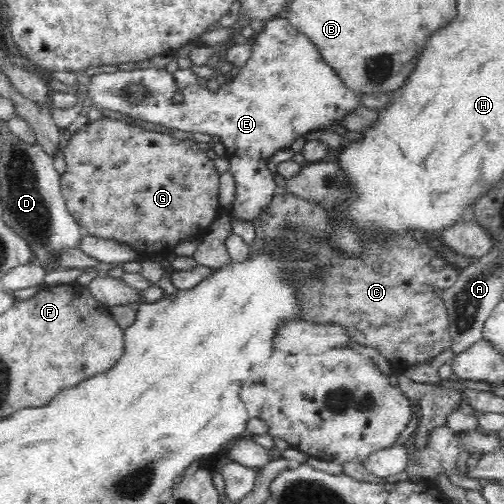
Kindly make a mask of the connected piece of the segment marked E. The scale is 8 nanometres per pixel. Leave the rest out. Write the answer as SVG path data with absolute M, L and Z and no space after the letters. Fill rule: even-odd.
M274 17L266 32L251 42L253 51L232 84L210 92L198 84L181 88L166 69L146 68L104 72L91 77L85 91L96 108L108 108L134 119L154 122L184 132L218 136L225 146L229 172L235 180L236 194L232 213L234 223L252 223L273 202L276 195L274 174L268 170L272 154L286 150L294 140L308 132L326 128L348 118L362 107L361 96L347 88L334 69L322 60L311 40L294 29L288 20ZM142 84L149 94L142 100L126 99L124 88Z

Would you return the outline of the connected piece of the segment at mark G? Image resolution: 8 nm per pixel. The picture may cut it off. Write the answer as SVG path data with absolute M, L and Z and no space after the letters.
M102 117L96 121L89 121L84 127L78 129L67 141L63 149L63 155L65 156L64 160L67 164L67 169L60 175L61 193L63 194L68 212L73 215L79 227L83 228L85 235L127 244L139 256L143 252L153 251L154 254L162 257L168 251L173 250L177 244L180 244L180 240L188 238L188 236L197 239L205 236L206 232L209 231L212 221L221 219L219 216L221 206L218 202L218 187L221 174L214 167L214 161L206 155L206 152L199 149L193 140L175 139L172 135L146 130L138 124L122 122L122 120L110 117Z

